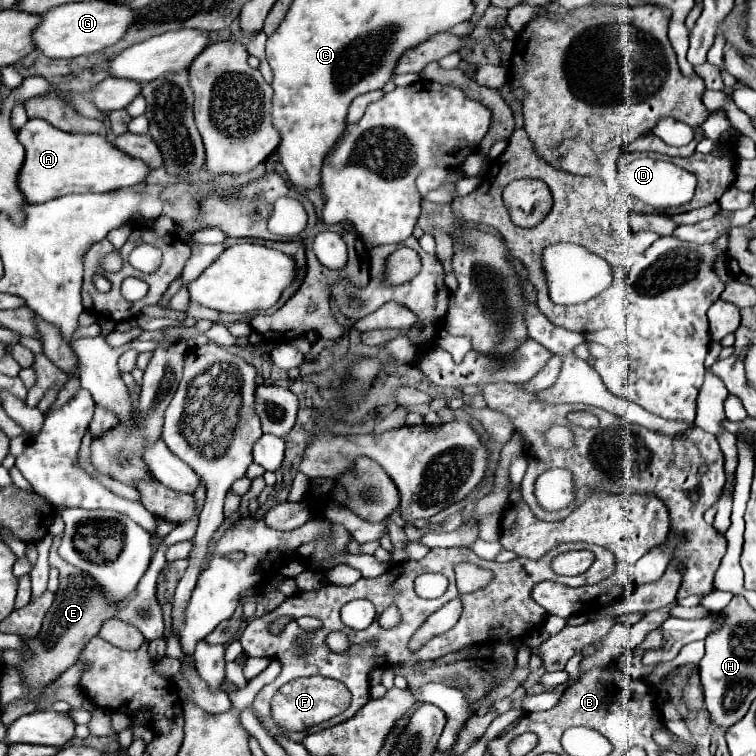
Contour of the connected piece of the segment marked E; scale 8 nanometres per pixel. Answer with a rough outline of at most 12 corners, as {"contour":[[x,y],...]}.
{"contour":[[57,556],[59,590],[31,654],[3,652],[29,686],[47,684],[125,604],[109,604],[91,576]]}

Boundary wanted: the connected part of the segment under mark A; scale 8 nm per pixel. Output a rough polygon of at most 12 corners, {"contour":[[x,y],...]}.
{"contour":[[33,118],[19,188],[29,204],[141,184],[151,168],[101,134]]}

